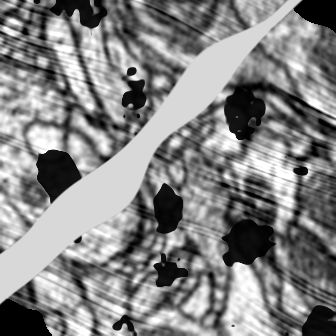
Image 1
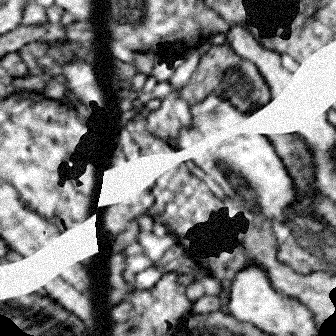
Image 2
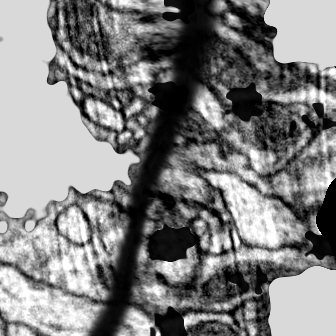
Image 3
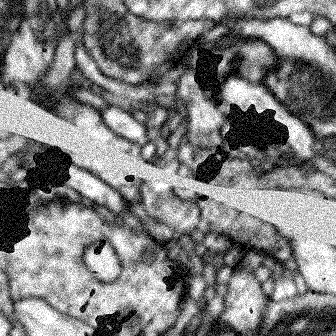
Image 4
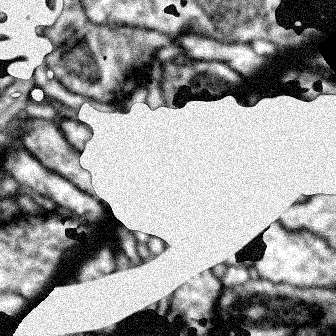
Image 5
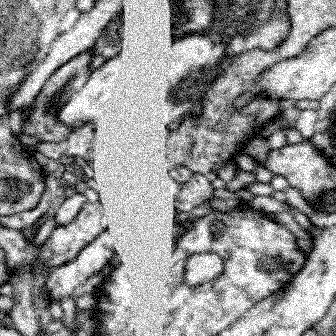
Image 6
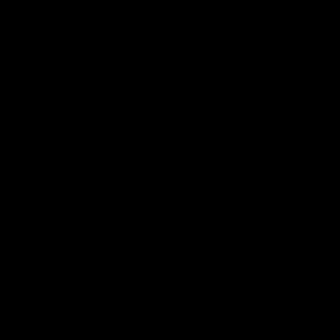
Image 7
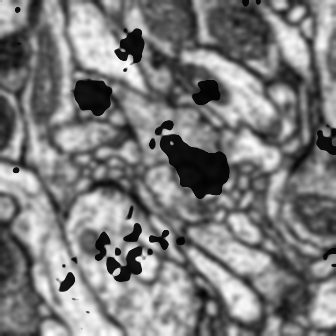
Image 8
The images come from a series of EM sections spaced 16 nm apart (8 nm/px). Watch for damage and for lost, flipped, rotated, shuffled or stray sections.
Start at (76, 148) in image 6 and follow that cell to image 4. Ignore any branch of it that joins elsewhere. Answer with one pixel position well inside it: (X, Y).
(205, 120)

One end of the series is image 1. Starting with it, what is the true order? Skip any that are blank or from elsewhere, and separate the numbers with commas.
1, 8, 3, 4, 6, 5, 2

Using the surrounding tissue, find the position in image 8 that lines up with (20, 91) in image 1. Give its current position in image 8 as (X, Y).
(176, 310)

